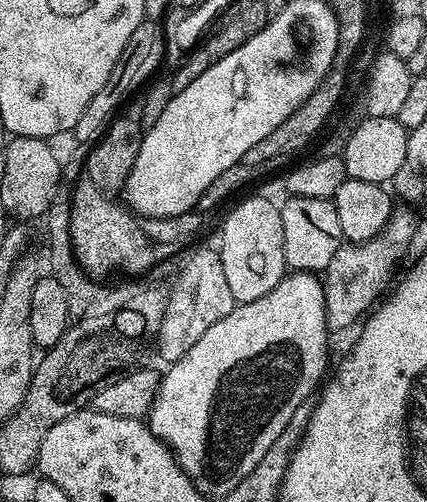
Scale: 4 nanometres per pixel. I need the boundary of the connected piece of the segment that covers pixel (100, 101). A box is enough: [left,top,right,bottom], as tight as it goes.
[73,19,168,147]

